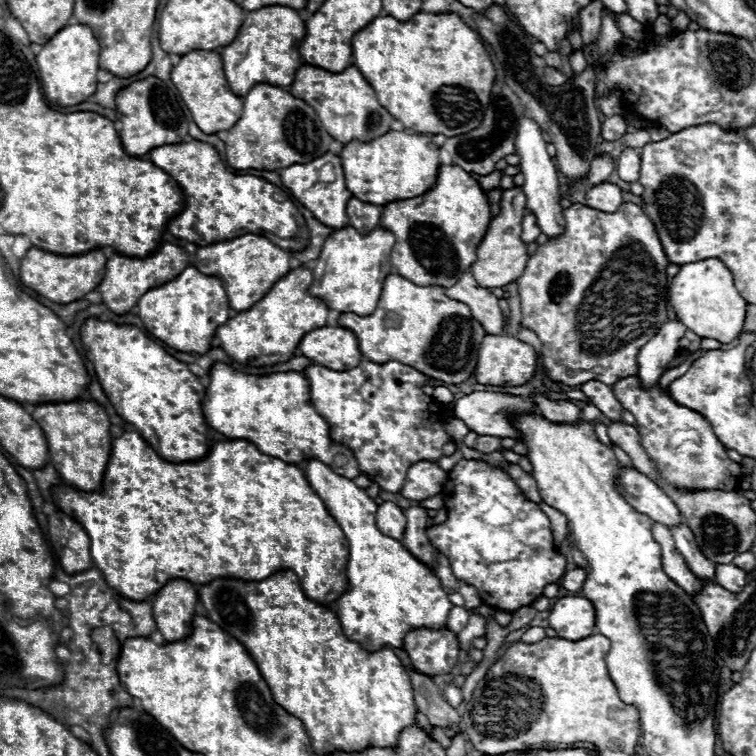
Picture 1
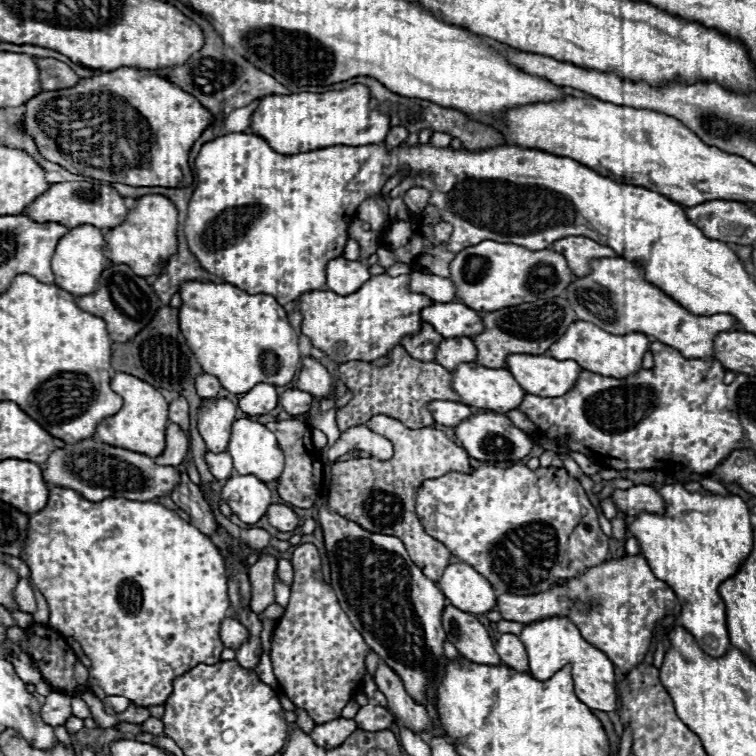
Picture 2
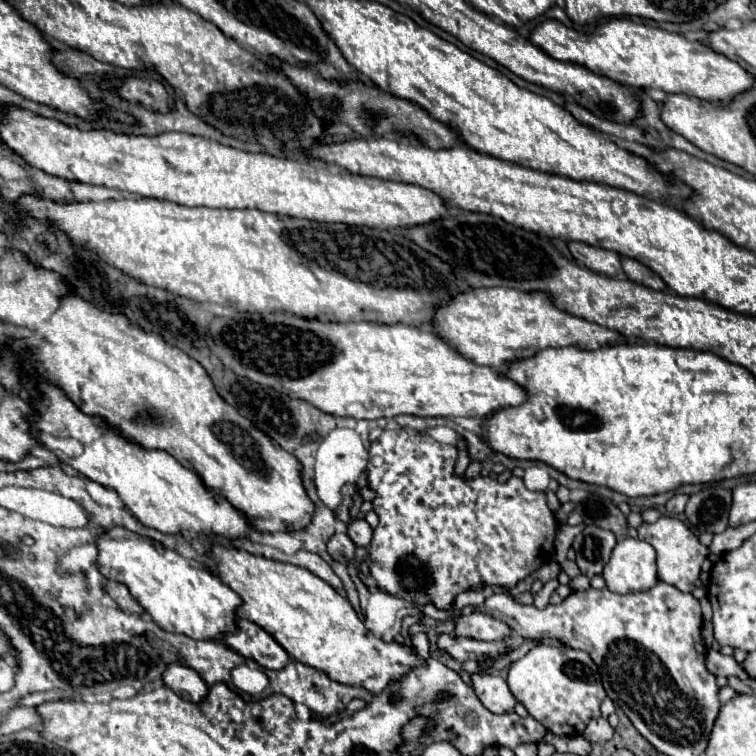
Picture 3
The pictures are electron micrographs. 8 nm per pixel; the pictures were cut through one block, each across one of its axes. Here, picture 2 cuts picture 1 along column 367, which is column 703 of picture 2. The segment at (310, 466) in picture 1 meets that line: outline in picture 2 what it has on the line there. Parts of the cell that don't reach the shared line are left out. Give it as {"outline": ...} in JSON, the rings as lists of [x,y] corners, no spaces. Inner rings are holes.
{"outline":[[[682,484],[662,486],[658,494],[666,510],[662,514],[636,514],[628,532],[638,540],[642,556],[650,564],[654,576],[666,582],[680,600],[682,612],[676,624],[684,626],[706,654],[714,658],[724,656],[730,640],[718,586],[736,574],[752,550],[750,510],[740,496],[688,492]]]}

